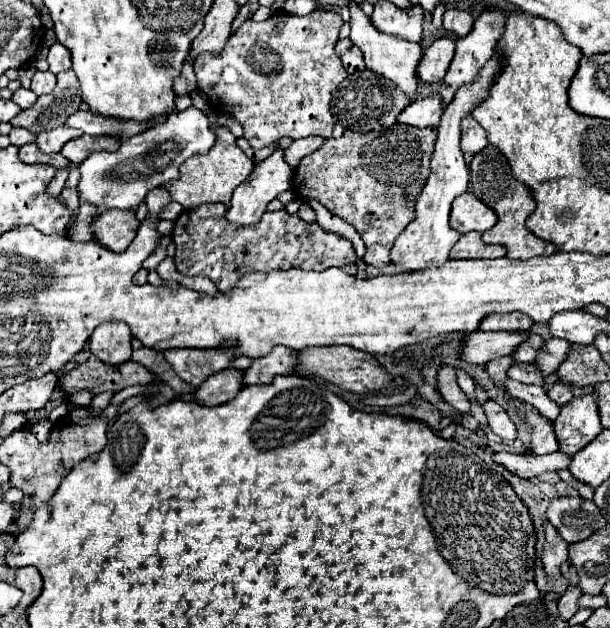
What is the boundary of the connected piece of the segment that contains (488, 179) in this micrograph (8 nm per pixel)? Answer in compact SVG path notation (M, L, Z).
M486 146L482 152L478 152L472 162L470 162L470 182L472 182L472 192L476 194L478 200L482 200L486 206L490 206L496 216L498 216L498 222L496 226L492 226L490 230L486 230L482 234L482 240L486 244L502 244L508 248L508 258L514 258L514 260L528 260L528 258L534 258L534 256L540 256L540 254L552 254L552 252L558 252L556 246L548 240L540 240L536 238L526 226L524 226L524 220L528 214L534 212L534 198L530 194L530 188L522 182L518 182L512 174L512 168L506 160L506 156L494 148L494 146Z

